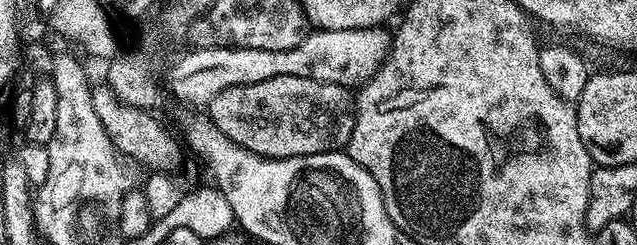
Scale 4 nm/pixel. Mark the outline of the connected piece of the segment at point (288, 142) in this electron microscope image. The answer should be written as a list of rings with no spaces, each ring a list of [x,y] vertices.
[[[280,76],[223,90],[211,108],[222,121],[229,120],[227,131],[234,143],[259,156],[282,160],[341,150],[348,145],[355,126],[355,100],[349,92],[343,84],[328,84],[306,76]]]

